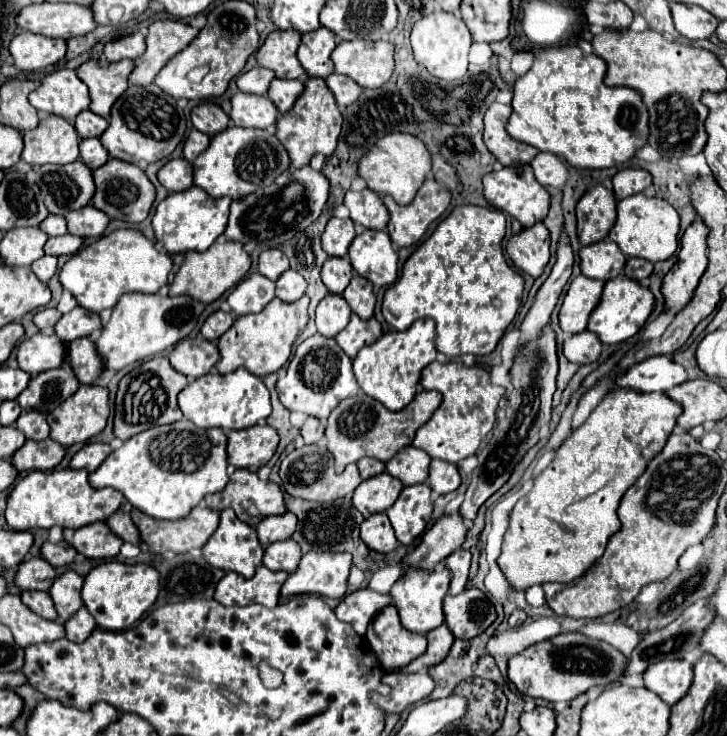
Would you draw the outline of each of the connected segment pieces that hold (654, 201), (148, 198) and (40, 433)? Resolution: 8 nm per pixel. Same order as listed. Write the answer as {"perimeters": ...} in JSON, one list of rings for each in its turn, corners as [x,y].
{"perimeters":[[[[643,194],[629,196],[617,204],[617,222],[609,232],[609,238],[621,248],[625,256],[645,258],[649,262],[663,262],[677,250],[679,214],[665,198],[645,198]]],[[[109,158],[107,164],[103,164],[101,168],[97,168],[93,172],[93,176],[95,176],[97,188],[91,198],[91,204],[97,210],[103,210],[109,218],[117,218],[117,220],[125,220],[125,222],[143,222],[147,218],[149,208],[155,200],[155,188],[139,166]]],[[[33,410],[33,412],[23,412],[17,422],[15,422],[17,430],[21,430],[25,434],[25,438],[41,442],[49,438],[49,424],[45,420],[45,414]]]]}

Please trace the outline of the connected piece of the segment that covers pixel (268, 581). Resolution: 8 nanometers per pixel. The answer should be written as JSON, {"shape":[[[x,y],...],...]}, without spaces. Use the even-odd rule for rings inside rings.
{"shape":[[[263,564],[257,568],[253,578],[243,578],[241,574],[227,572],[215,590],[215,600],[225,608],[245,608],[251,602],[261,606],[277,606],[279,590],[287,580],[287,572],[271,572]]]}

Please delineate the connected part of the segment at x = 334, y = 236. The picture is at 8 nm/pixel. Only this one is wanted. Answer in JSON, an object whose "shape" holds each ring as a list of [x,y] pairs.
{"shape":[[[333,216],[327,222],[327,228],[321,236],[321,244],[329,256],[345,256],[347,248],[355,236],[357,236],[357,232],[355,232],[355,224],[351,218]]]}

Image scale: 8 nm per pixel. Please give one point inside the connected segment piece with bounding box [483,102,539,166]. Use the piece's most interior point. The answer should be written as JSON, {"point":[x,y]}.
{"point":[510,152]}

